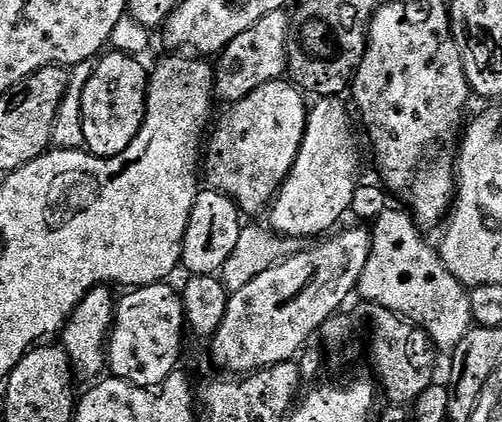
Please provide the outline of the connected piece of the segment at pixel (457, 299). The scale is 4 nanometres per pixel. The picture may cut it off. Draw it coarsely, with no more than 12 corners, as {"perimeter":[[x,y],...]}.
{"perimeter":[[407,211],[371,225],[361,301],[437,349],[474,326],[469,289]]}

